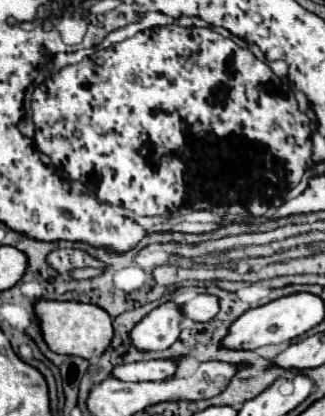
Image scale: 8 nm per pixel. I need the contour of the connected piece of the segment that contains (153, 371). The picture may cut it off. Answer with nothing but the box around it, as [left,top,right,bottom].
[110,360,178,382]

